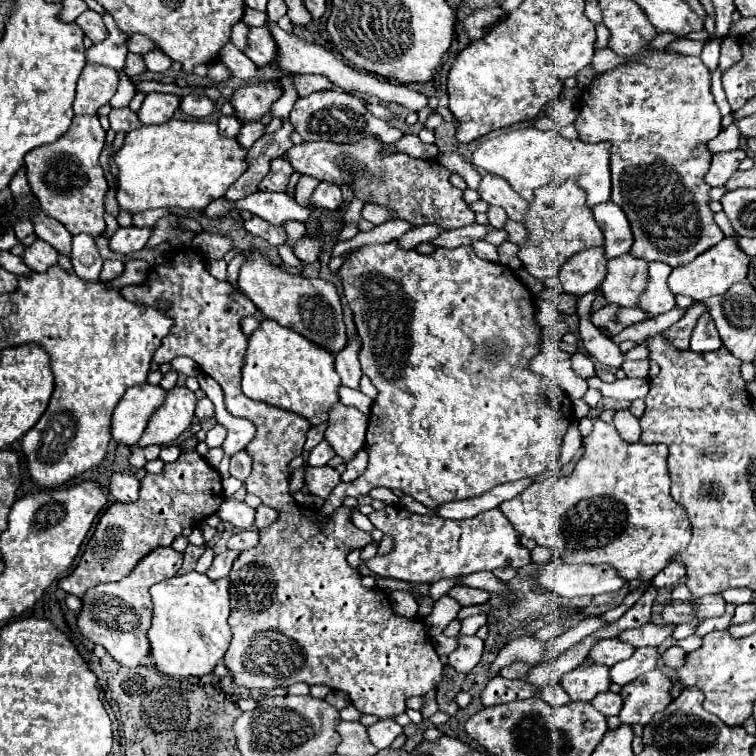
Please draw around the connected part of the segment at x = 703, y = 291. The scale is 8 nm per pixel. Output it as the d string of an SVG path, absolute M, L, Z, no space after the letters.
M723 238L721 244L709 248L707 252L703 252L695 260L673 268L667 284L669 284L669 290L673 294L685 294L693 300L705 300L709 296L723 294L723 292L727 292L727 288L731 284L745 280L747 270L749 270L749 258L743 256L741 248L737 248L737 240L735 238Z

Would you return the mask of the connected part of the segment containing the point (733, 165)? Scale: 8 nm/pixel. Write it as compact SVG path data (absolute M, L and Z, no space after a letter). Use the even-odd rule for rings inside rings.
M737 148L731 152L721 152L721 154L713 154L713 162L709 166L709 172L705 174L705 184L709 186L725 186L727 180L733 176L733 172L737 172L739 162L745 158L745 150Z

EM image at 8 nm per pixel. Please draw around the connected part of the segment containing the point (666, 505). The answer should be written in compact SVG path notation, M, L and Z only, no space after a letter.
M595 418L593 432L583 438L583 456L569 476L545 478L533 482L519 496L503 502L499 508L511 520L515 530L533 538L539 546L553 550L569 564L609 564L617 574L631 580L653 580L669 560L679 556L691 536L691 524L685 508L669 494L669 470L665 444L625 442L613 424Z

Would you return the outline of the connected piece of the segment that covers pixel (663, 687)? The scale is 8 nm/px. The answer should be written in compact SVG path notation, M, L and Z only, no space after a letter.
M653 670L621 688L623 708L619 720L623 724L647 724L655 712L661 712L673 698L669 694L673 682L663 672Z

